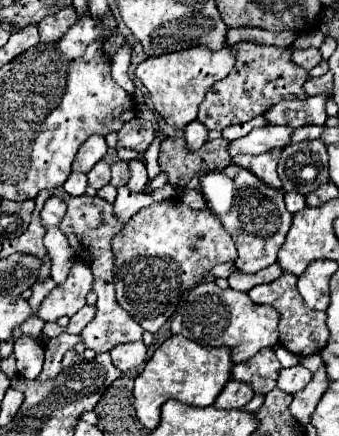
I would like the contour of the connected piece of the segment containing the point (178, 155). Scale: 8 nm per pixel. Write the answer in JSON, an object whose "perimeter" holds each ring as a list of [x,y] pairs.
{"perimeter":[[[164,138],[160,144],[158,162],[160,168],[168,174],[168,184],[172,184],[174,188],[182,188],[198,172],[226,168],[230,164],[226,146],[228,140],[216,138],[206,142],[196,152],[186,152],[182,138]]]}

